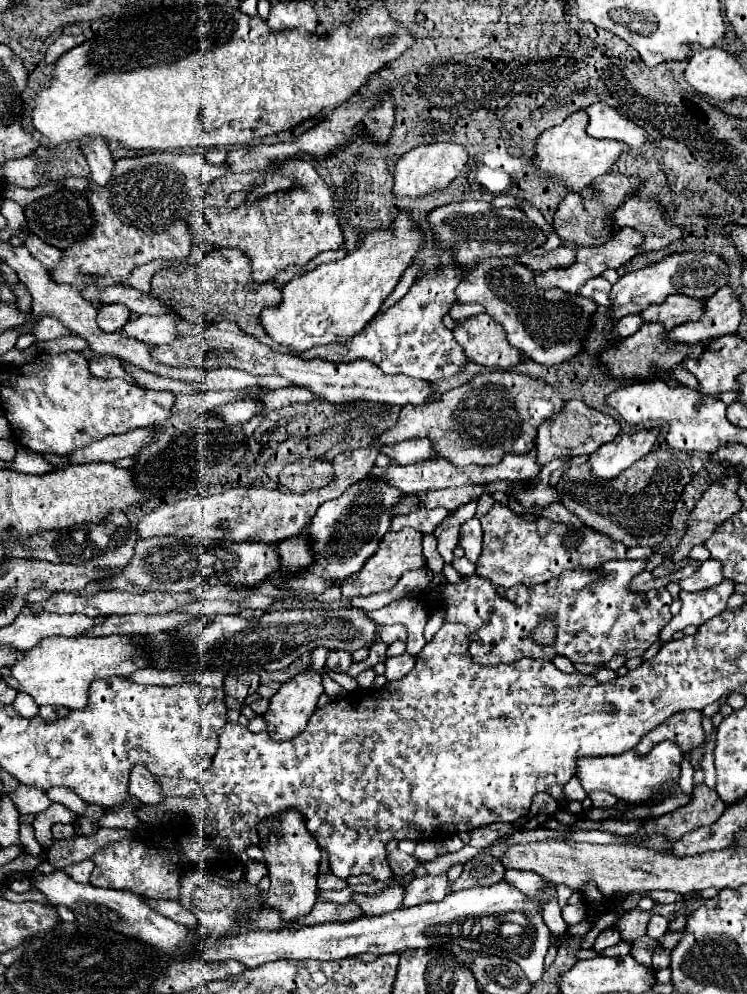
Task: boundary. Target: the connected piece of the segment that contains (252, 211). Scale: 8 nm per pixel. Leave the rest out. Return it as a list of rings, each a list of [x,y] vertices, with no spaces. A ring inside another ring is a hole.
[[[285,160],[277,164],[285,176],[293,176],[301,188],[279,190],[261,196],[255,202],[243,202],[237,210],[227,208],[227,198],[235,190],[253,188],[263,184],[261,172],[227,174],[217,184],[211,184],[207,196],[197,202],[199,212],[191,216],[191,230],[195,246],[211,242],[219,248],[239,248],[251,258],[253,276],[259,282],[271,282],[277,272],[289,264],[305,266],[309,260],[327,250],[337,250],[343,244],[343,232],[333,208],[333,194],[315,168],[305,160]]]

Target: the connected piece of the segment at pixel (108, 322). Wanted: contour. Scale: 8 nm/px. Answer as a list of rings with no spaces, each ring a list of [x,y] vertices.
[[[105,304],[105,306],[101,306],[101,310],[97,314],[97,324],[103,332],[117,332],[127,324],[129,316],[131,316],[131,312],[129,312],[127,306]]]

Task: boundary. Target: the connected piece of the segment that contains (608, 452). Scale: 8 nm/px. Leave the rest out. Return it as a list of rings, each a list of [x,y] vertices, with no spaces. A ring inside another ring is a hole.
[[[659,428],[637,430],[633,434],[619,434],[615,440],[603,444],[589,456],[591,472],[599,478],[615,478],[633,462],[649,454],[659,438]]]

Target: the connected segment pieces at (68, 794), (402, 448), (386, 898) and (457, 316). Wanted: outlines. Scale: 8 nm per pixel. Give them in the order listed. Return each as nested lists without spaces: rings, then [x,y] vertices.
[[[49,788],[49,790],[47,790],[47,796],[49,796],[51,802],[63,804],[65,808],[69,808],[69,810],[75,812],[75,814],[85,814],[85,812],[87,812],[87,804],[85,804],[77,794],[73,794],[73,792],[67,790],[67,788]]]
[[[413,438],[405,440],[399,444],[389,444],[381,446],[381,452],[389,458],[395,458],[399,464],[415,464],[415,462],[425,462],[425,460],[437,460],[437,452],[431,444],[429,438]]]
[[[385,888],[379,894],[353,894],[351,900],[361,906],[365,916],[377,916],[377,914],[387,914],[393,912],[401,906],[405,896],[405,888]]]
[[[453,304],[449,312],[450,316],[455,320],[461,320],[475,316],[480,313],[484,313],[485,309],[480,304]]]

